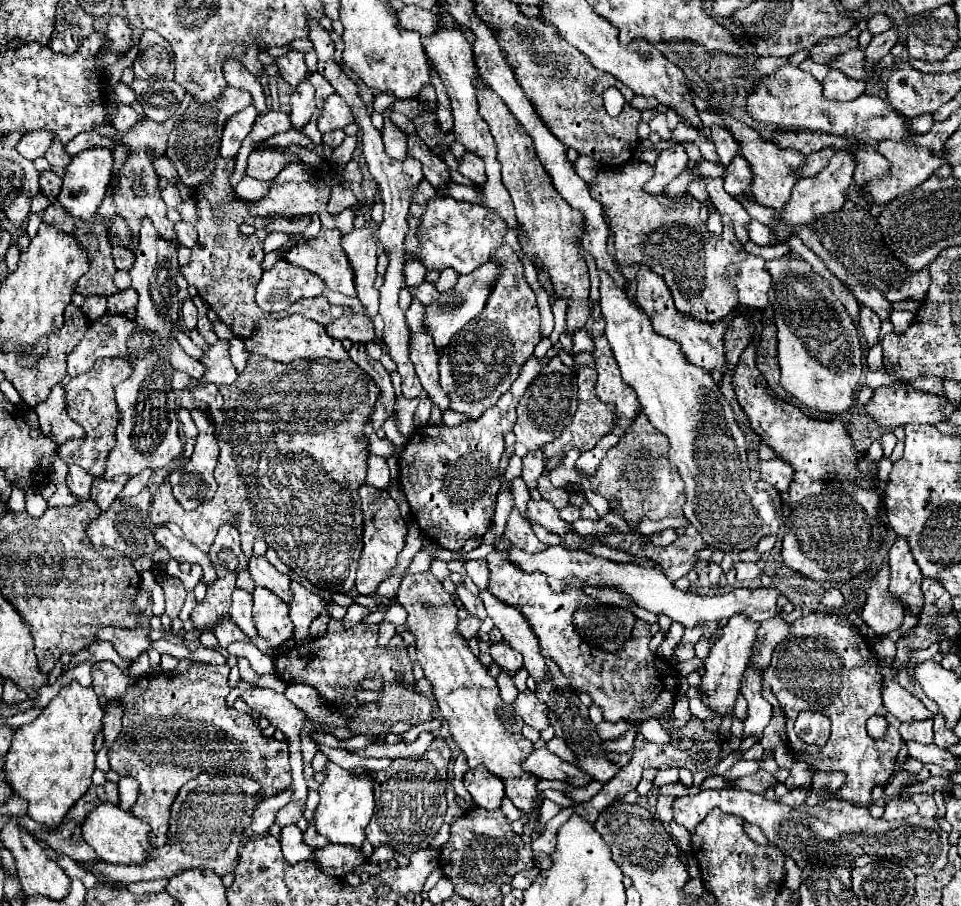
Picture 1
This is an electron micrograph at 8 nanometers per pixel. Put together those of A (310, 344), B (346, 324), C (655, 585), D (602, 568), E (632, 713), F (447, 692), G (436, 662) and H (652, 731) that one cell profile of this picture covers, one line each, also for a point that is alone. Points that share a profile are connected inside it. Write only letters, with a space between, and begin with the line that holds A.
A
B
C D
E
F G
H

